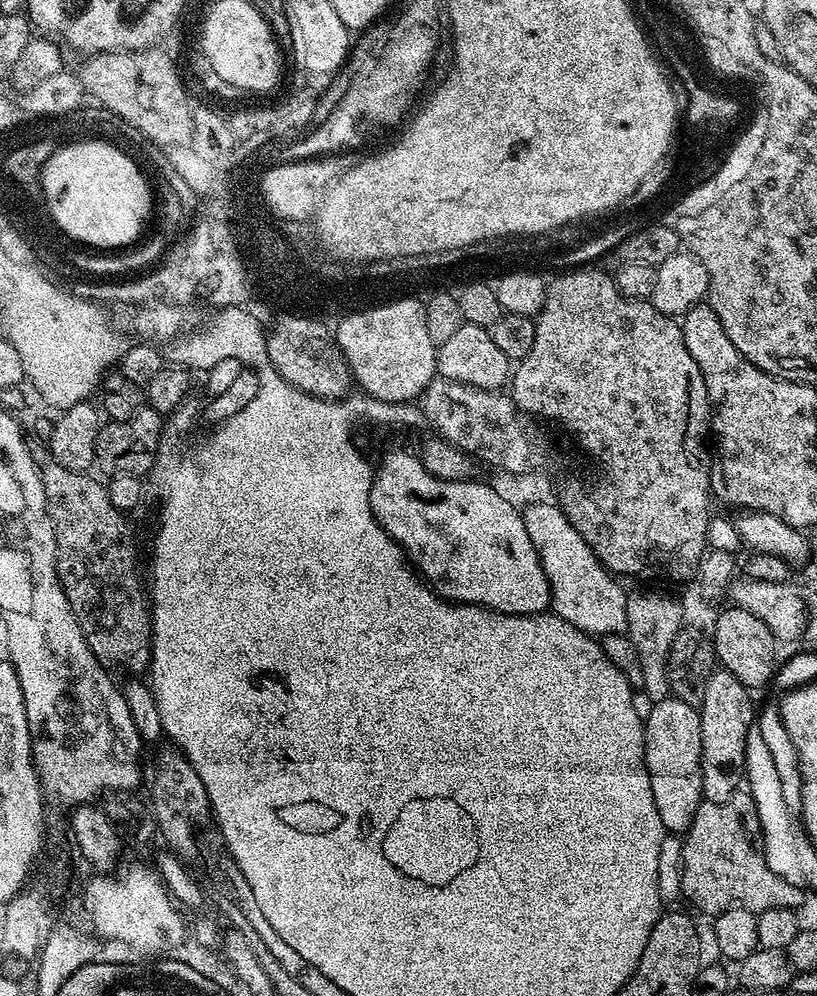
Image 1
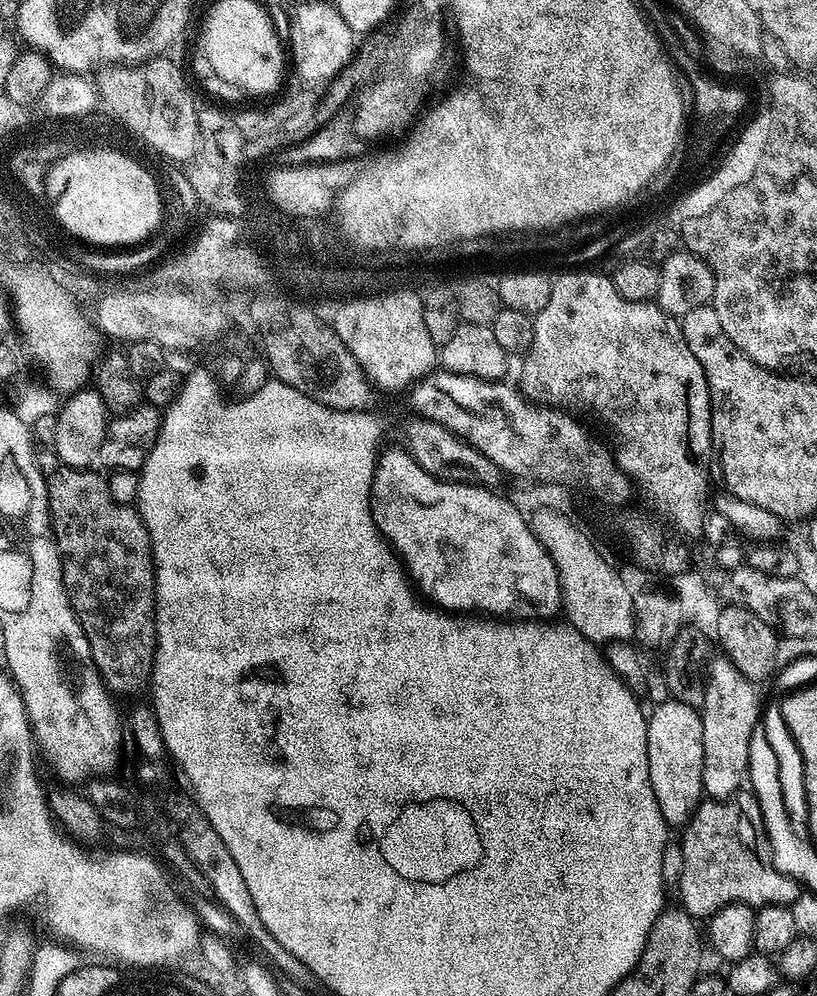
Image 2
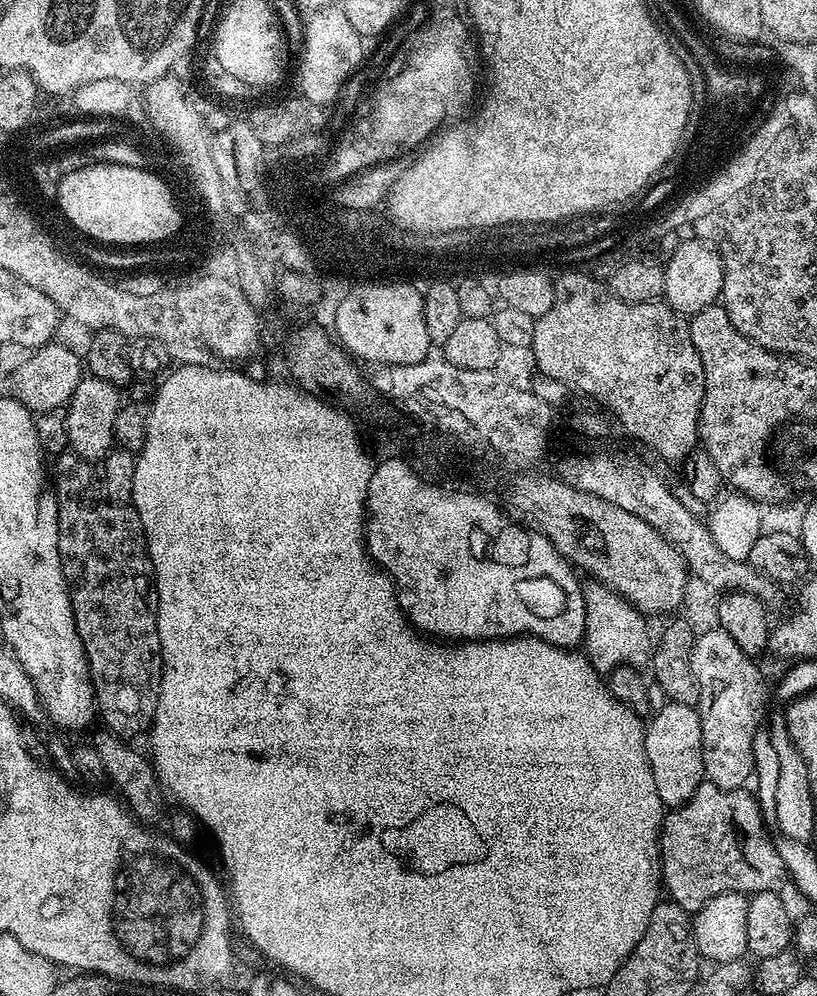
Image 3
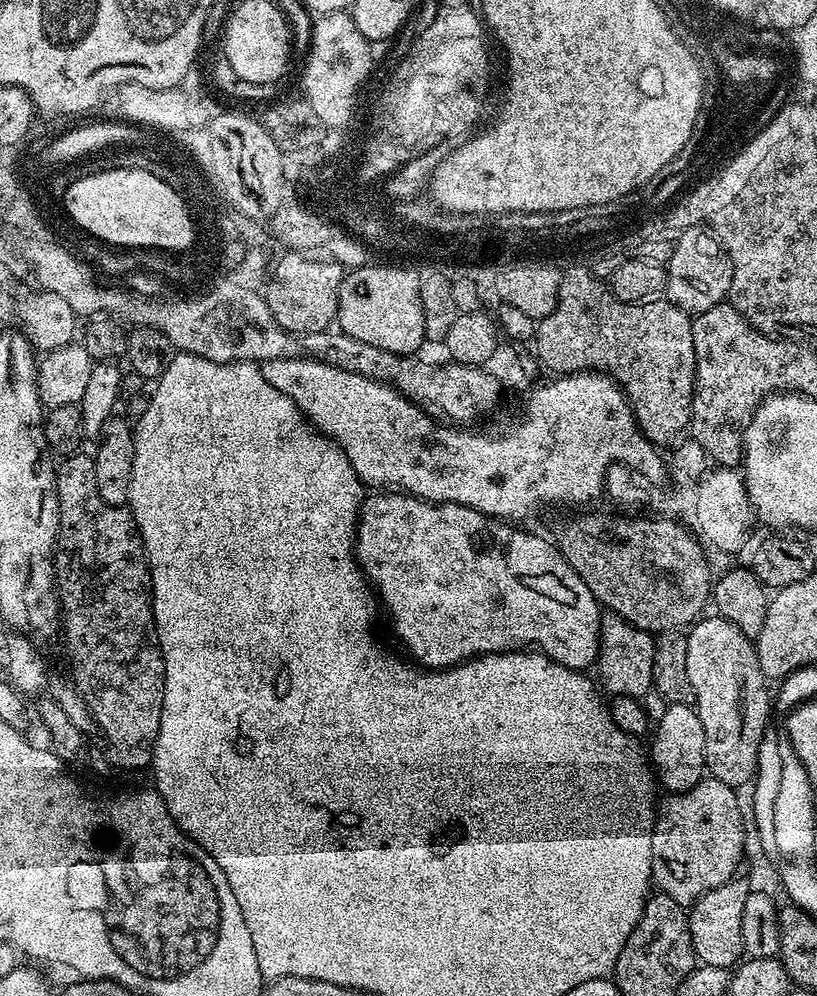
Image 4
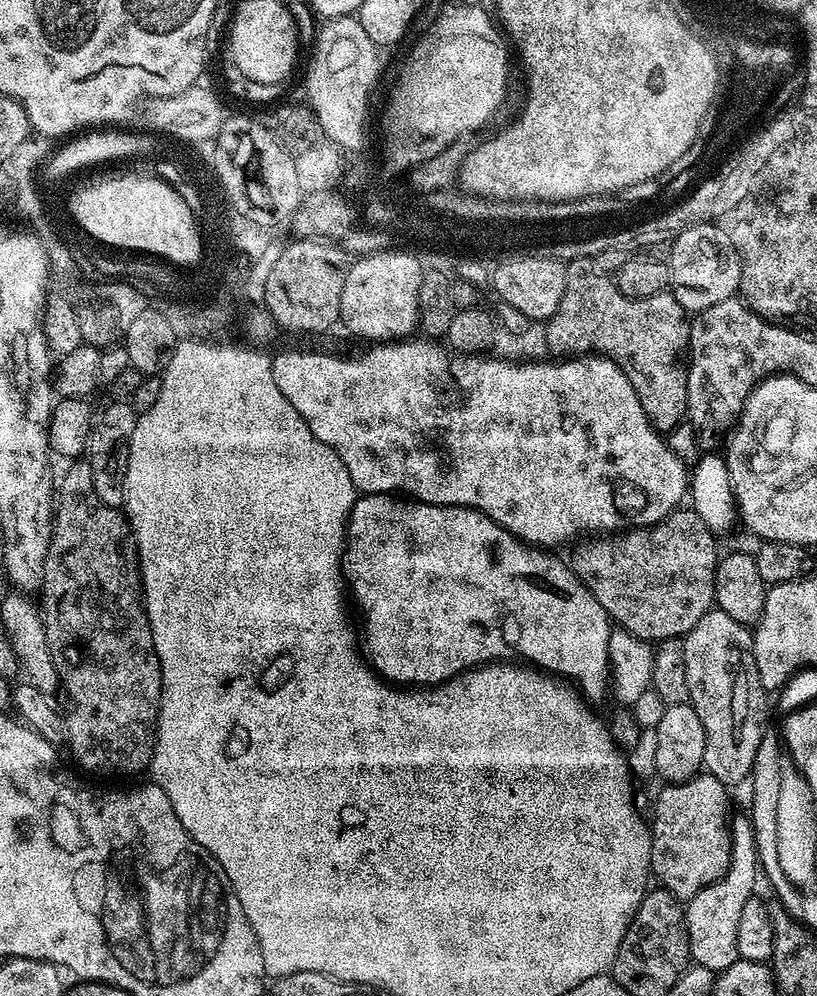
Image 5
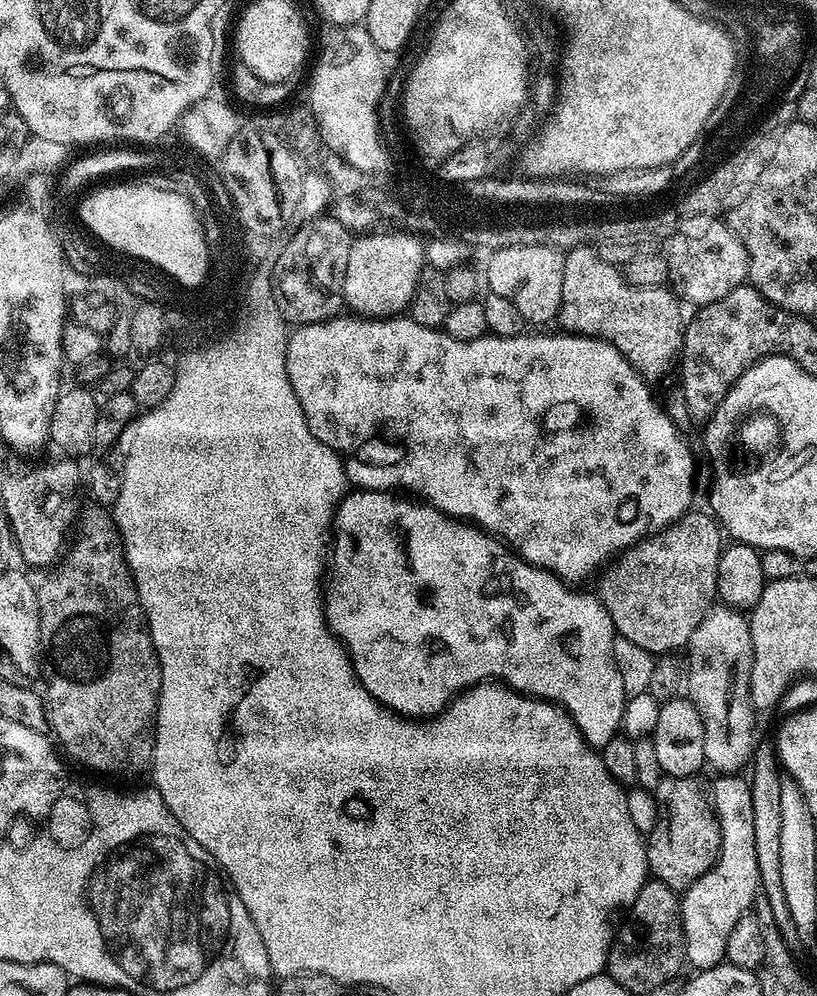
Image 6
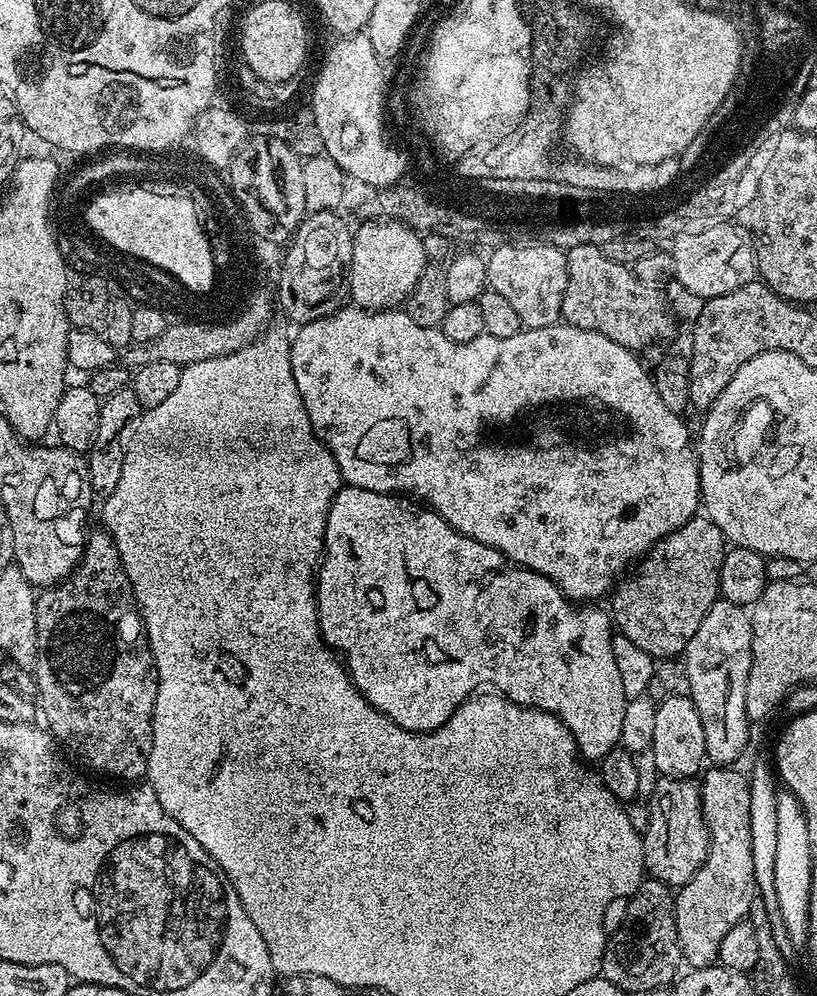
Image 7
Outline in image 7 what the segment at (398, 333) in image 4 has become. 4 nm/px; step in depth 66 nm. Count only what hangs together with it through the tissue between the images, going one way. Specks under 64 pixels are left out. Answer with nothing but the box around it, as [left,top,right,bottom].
[346,218,426,310]

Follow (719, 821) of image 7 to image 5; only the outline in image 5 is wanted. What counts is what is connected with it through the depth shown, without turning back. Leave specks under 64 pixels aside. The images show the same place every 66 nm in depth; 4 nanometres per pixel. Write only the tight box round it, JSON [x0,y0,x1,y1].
[684,815,760,974]

